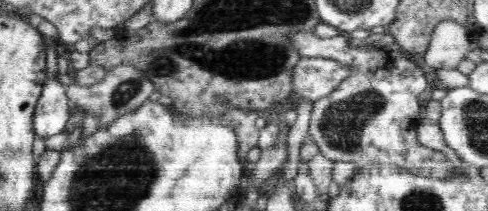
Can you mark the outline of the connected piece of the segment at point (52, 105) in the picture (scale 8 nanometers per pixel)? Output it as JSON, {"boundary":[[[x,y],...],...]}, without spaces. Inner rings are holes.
{"boundary":[[[53,47],[48,48],[47,77],[42,83],[33,115],[33,131],[40,138],[62,132],[69,119],[68,93],[66,85],[60,82],[58,55]]]}

